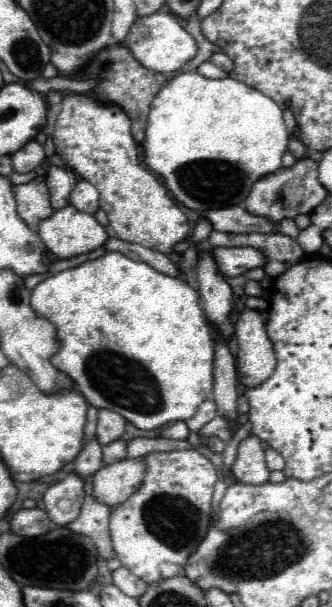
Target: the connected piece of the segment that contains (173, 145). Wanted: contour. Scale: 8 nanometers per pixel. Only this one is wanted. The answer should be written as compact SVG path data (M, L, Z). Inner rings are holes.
M181 72L169 80L151 102L143 150L147 166L165 180L177 202L191 210L207 212L213 208L241 204L259 178L281 168L281 158L289 140L281 106L259 90L231 76L223 80L209 80L197 72Z

